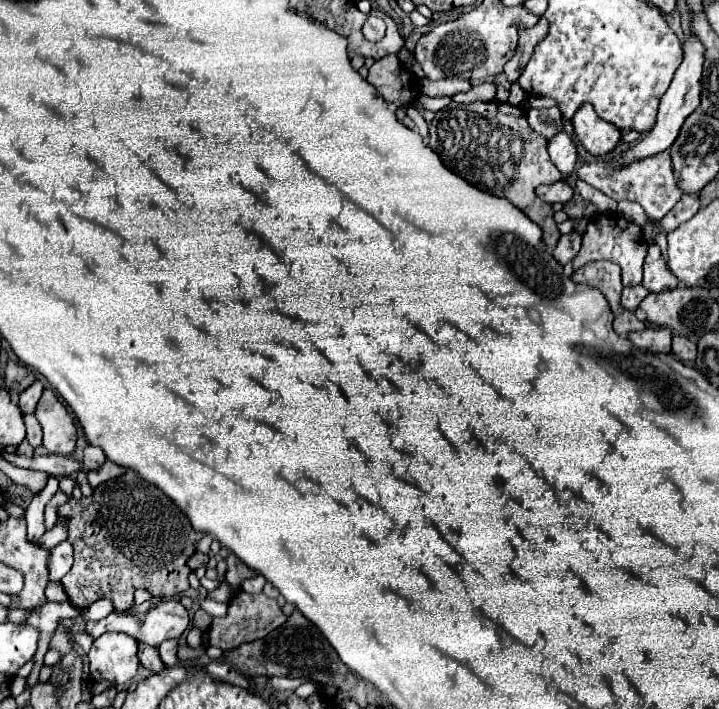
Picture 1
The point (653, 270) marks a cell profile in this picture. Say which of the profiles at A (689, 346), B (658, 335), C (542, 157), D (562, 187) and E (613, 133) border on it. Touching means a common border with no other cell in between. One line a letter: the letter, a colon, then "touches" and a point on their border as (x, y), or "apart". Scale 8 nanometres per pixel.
A: apart
B: apart
C: apart
D: apart
E: apart

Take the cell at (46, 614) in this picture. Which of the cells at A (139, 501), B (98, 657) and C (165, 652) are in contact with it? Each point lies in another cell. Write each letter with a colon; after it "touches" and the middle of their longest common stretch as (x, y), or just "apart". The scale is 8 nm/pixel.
A: touches (74, 605)
B: apart
C: apart

